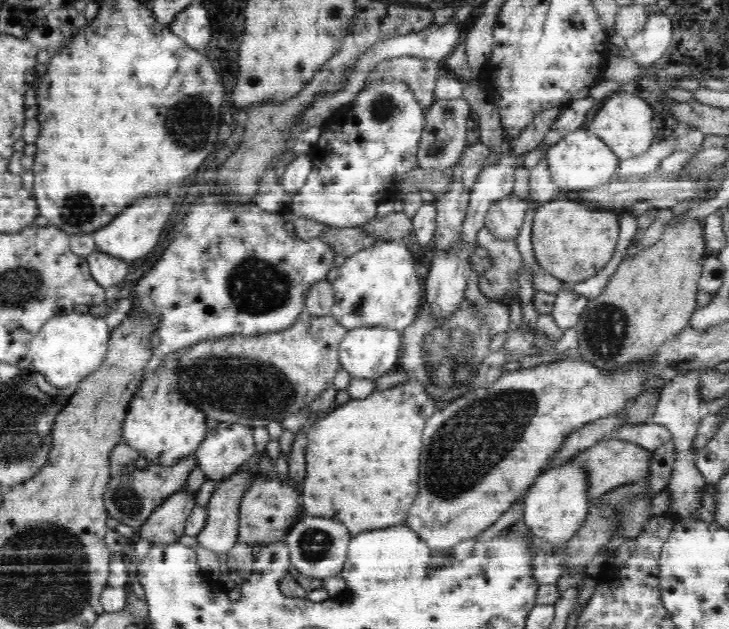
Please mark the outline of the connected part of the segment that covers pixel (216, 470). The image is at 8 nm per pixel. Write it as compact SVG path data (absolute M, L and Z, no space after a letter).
M219 422L195 450L199 469L207 479L220 483L246 464L256 452L253 428Z

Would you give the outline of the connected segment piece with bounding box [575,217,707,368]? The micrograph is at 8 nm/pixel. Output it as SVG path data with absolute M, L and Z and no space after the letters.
M695 217L676 226L668 226L661 231L655 243L632 258L626 257L600 296L589 300L575 326L580 359L601 368L620 367L634 359L652 355L666 339L672 339L689 327L689 320L696 310L698 284L706 252L703 221Z

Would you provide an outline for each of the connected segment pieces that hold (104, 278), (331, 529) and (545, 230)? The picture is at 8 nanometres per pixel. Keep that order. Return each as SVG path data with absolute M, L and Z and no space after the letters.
M98 250L88 255L87 262L92 279L106 291L114 286L118 287L118 284L128 274L128 263L115 257L109 257L108 254L100 253Z
M305 516L305 518L286 534L290 562L298 572L309 577L325 579L329 576L340 575L346 562L346 551L353 535L336 520L326 517Z
M556 199L540 206L533 218L531 241L542 270L571 287L601 272L612 260L620 232L620 217L609 209Z

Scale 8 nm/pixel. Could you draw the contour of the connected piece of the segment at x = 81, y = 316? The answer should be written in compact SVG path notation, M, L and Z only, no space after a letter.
M73 311L51 317L47 325L31 341L30 373L43 374L50 384L61 389L70 384L78 384L104 362L109 349L110 336L111 329L105 322L105 317L94 318L88 311Z

